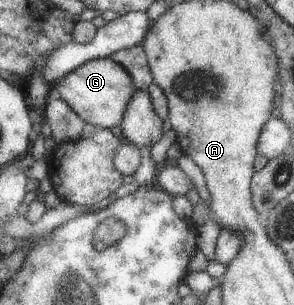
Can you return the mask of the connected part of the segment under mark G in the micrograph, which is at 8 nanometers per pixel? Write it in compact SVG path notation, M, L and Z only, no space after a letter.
M109 57L89 59L51 83L49 99L61 97L84 122L99 129L120 126L127 105L137 92L131 77Z

